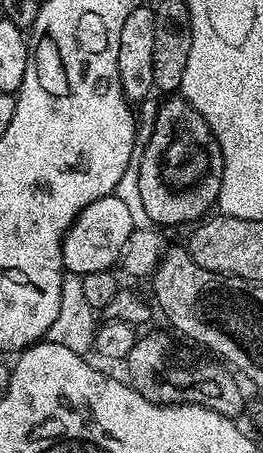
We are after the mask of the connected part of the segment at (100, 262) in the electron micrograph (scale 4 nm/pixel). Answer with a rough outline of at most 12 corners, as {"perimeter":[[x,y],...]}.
{"perimeter":[[116,194],[78,214],[62,236],[63,268],[111,270],[134,227]]}

